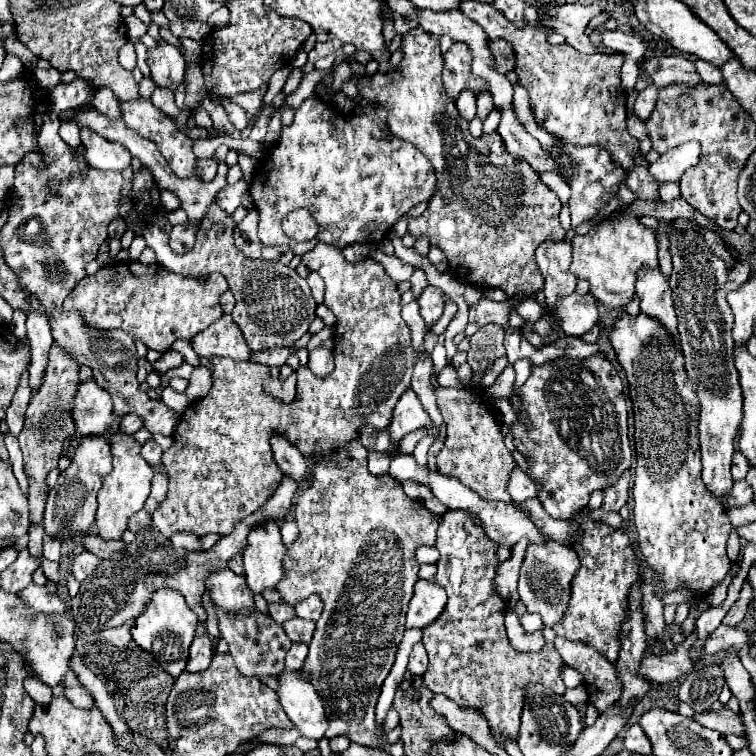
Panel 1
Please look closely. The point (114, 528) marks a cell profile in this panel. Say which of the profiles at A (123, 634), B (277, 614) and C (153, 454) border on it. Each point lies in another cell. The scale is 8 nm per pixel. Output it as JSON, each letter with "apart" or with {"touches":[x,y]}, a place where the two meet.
{"A":"apart","B":"apart","C":{"touches":[145,460]}}

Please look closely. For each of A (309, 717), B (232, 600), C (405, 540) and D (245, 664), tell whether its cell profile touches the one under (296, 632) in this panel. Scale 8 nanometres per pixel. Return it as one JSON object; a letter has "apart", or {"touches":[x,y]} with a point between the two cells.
{"A":"apart","B":"apart","C":{"touches":[313,633]},"D":{"touches":[286,634]}}

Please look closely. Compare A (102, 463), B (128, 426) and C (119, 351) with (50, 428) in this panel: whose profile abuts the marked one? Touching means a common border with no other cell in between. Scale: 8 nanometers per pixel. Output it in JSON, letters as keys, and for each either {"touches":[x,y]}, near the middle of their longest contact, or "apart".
{"A":{"touches":[44,506]},"B":"apart","C":{"touches":[67,351]}}

